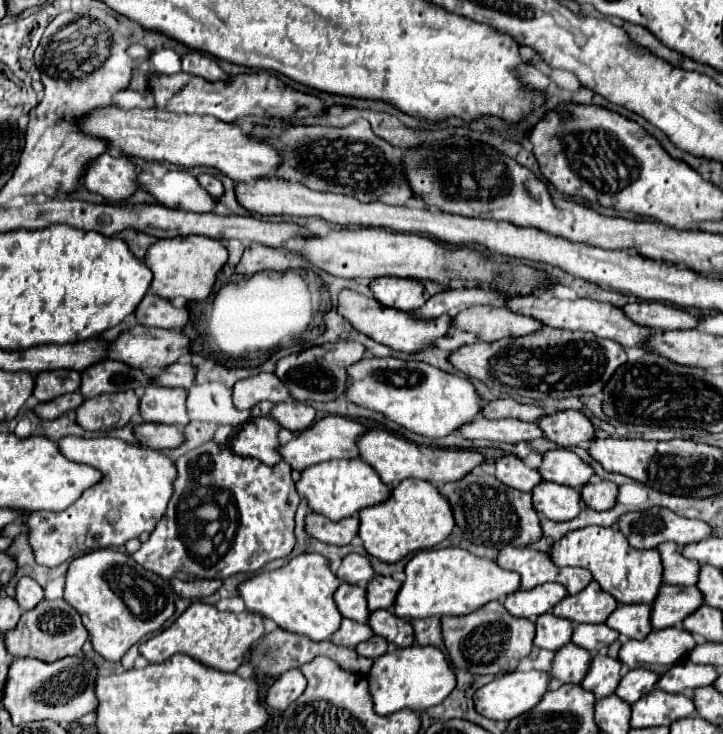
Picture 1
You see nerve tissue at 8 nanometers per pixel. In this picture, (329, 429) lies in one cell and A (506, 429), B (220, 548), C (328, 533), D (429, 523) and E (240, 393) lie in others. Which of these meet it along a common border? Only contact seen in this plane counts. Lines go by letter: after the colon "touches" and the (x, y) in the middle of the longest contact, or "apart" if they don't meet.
A: apart
B: touches (287, 464)
C: apart
D: apart
E: apart

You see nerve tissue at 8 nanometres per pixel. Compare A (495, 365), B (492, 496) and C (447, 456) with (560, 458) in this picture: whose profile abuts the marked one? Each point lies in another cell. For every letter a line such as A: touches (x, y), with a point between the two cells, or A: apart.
A: apart
B: apart
C: apart

